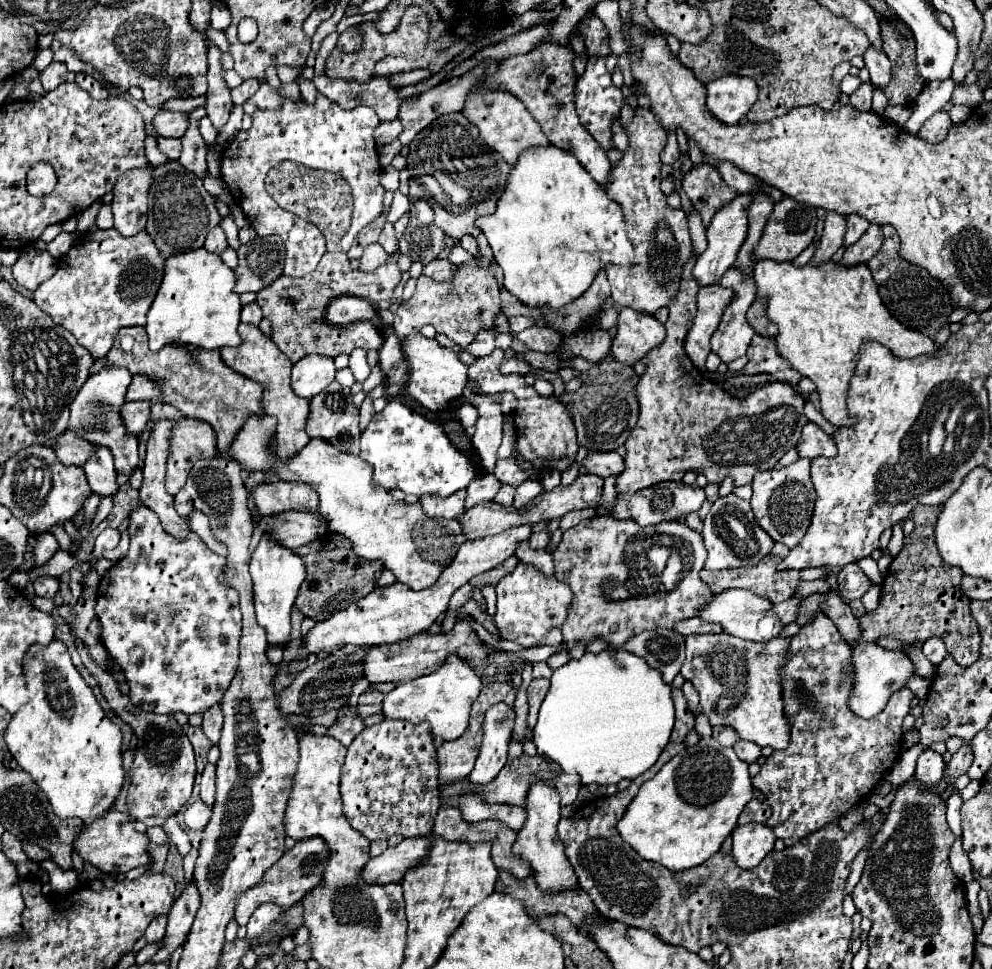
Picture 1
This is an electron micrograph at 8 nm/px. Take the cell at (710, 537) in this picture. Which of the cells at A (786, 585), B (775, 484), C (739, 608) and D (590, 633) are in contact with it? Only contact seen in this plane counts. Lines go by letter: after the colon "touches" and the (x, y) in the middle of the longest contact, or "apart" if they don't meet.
A: touches (737, 567)
B: touches (758, 523)
C: apart
D: touches (705, 549)

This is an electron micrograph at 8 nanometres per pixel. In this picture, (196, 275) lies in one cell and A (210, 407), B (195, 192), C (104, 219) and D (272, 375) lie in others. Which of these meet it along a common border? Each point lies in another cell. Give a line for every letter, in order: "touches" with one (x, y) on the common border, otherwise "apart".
A: touches (174, 342)
B: touches (183, 250)
C: apart
D: touches (239, 337)

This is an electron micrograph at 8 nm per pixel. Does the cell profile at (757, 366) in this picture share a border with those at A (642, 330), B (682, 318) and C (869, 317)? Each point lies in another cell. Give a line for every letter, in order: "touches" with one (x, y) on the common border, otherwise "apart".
A: apart
B: touches (785, 382)
C: touches (786, 358)

